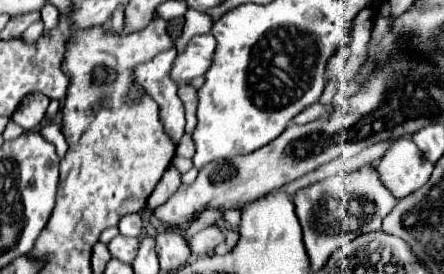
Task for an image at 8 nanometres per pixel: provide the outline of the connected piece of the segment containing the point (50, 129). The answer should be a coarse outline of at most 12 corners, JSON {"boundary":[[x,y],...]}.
{"boundary":[[48,123],[40,130],[63,158],[68,150],[61,128]]}

